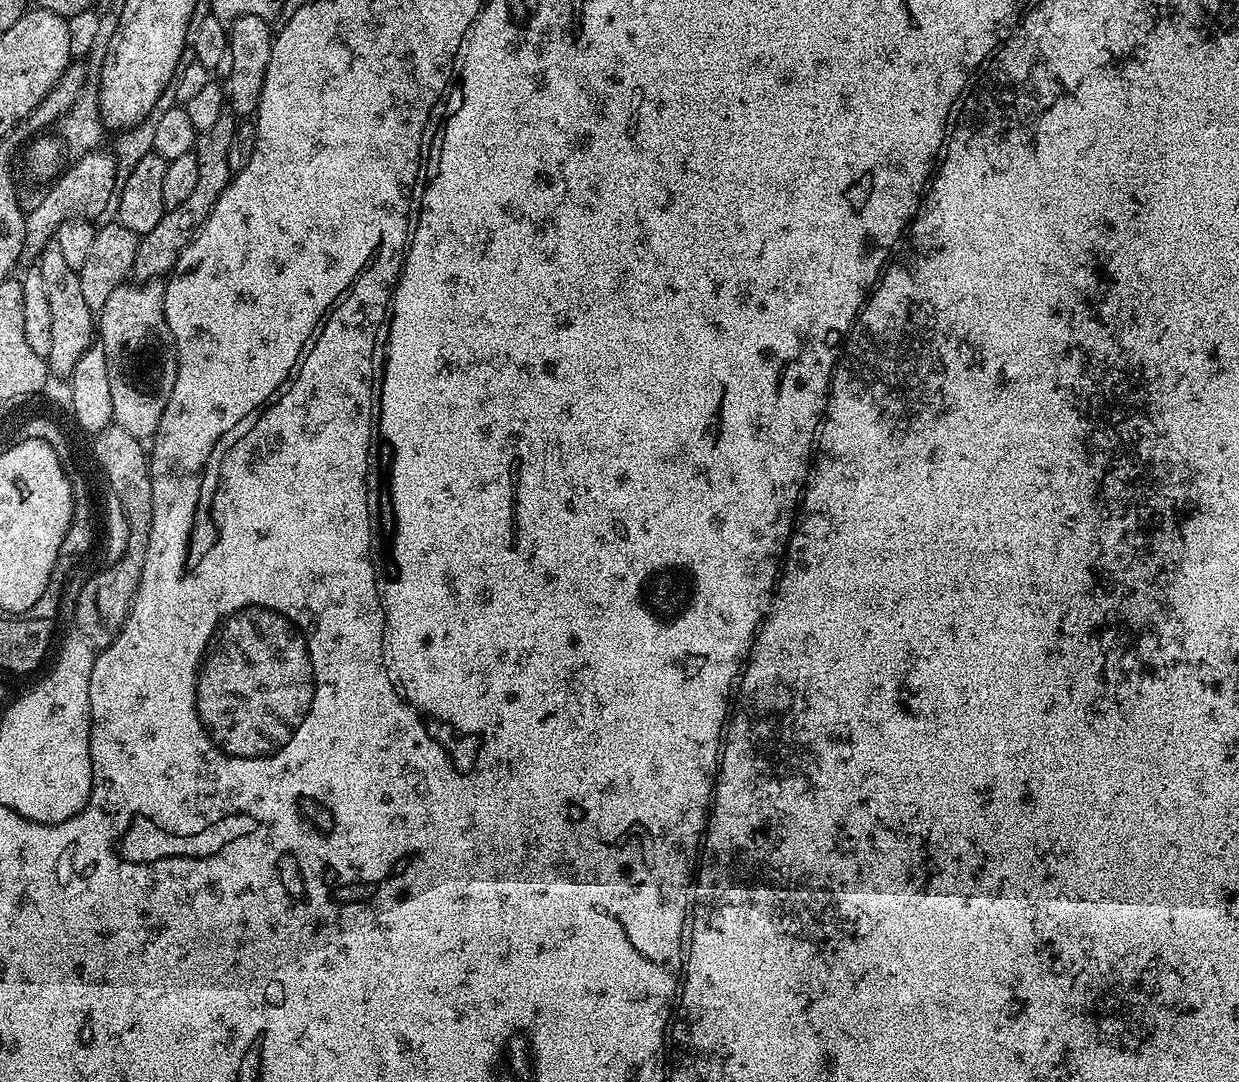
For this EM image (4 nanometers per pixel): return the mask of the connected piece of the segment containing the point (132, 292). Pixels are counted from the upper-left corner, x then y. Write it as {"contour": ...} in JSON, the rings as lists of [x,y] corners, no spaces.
{"contour":[[[160,280],[125,282],[110,294],[98,314],[98,343],[104,347],[106,370],[110,370],[110,398],[114,401],[113,421],[122,430],[141,438],[152,438],[170,402],[176,381],[176,343],[164,313],[164,284]]]}

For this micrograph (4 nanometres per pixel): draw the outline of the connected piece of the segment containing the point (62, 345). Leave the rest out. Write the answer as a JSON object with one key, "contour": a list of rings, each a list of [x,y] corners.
{"contour":[[[56,243],[47,244],[39,254],[38,267],[42,274],[42,283],[46,285],[46,295],[50,302],[52,315],[52,345],[47,356],[48,371],[53,377],[71,377],[78,366],[78,360],[94,343],[94,313],[82,295],[82,282],[77,269],[70,267],[62,258],[62,250]]]}

